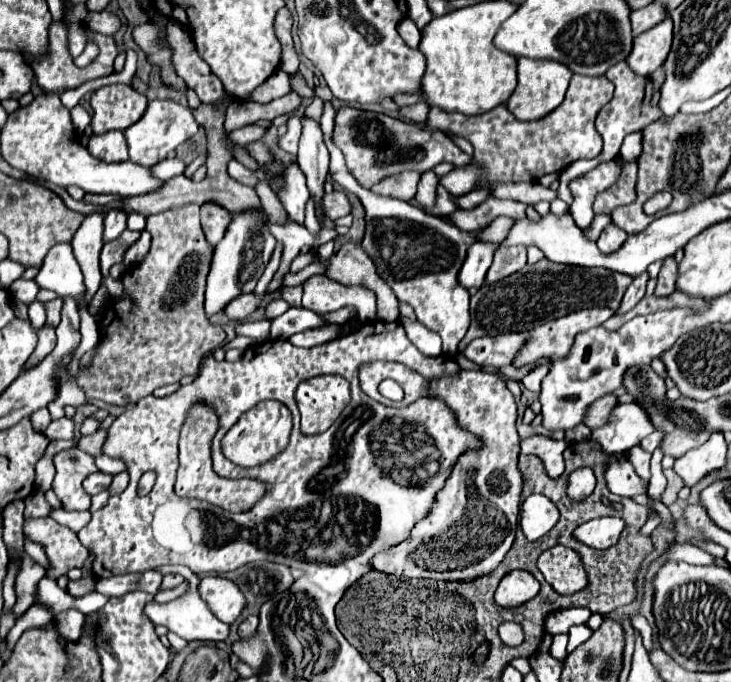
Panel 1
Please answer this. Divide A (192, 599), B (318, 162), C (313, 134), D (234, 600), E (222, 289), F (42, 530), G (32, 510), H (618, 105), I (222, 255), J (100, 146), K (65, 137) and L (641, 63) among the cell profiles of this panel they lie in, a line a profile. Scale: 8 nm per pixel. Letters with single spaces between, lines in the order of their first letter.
A
B C
D
E I
F
G
H
J
K
L

